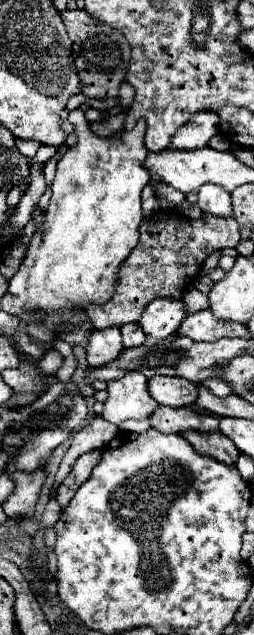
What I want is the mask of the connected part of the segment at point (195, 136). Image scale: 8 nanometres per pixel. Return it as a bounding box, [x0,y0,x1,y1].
[167,111,219,151]

